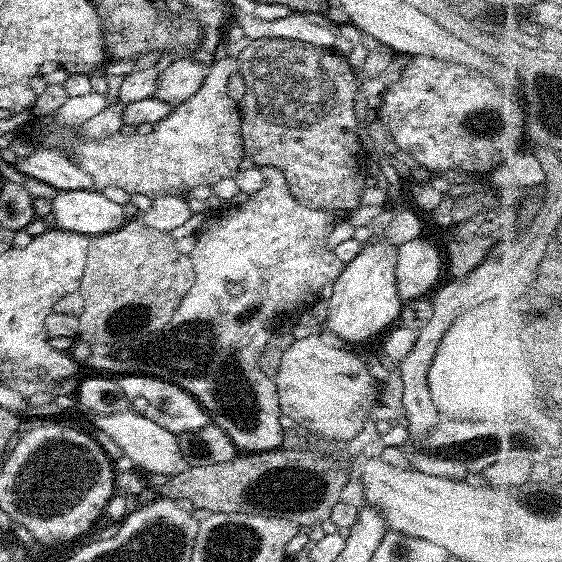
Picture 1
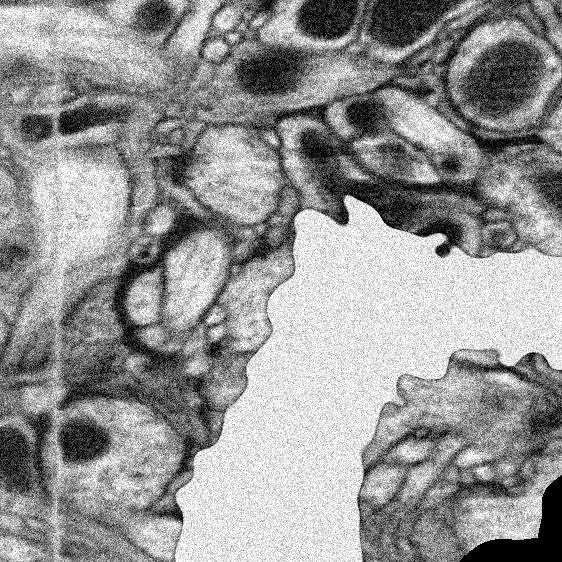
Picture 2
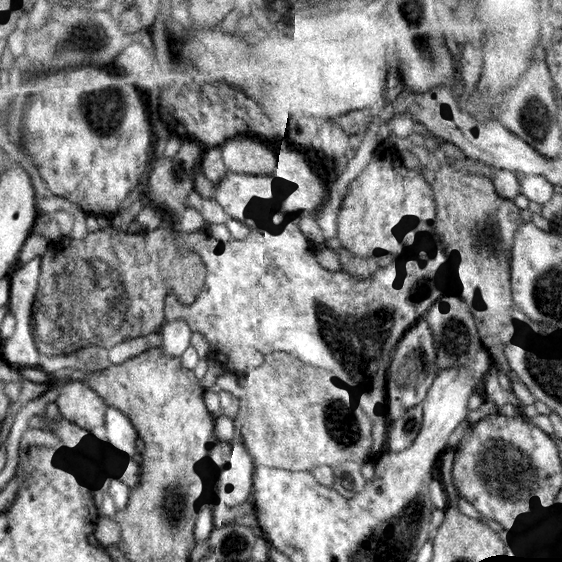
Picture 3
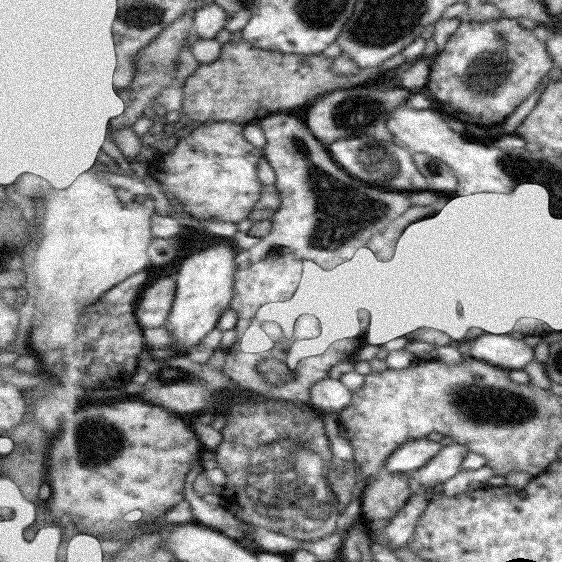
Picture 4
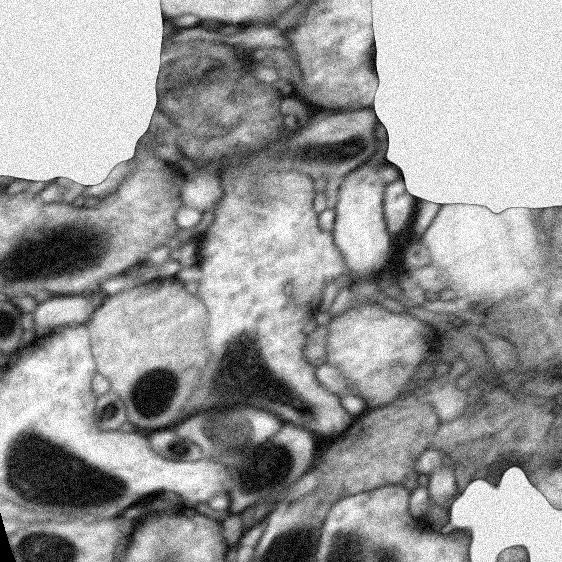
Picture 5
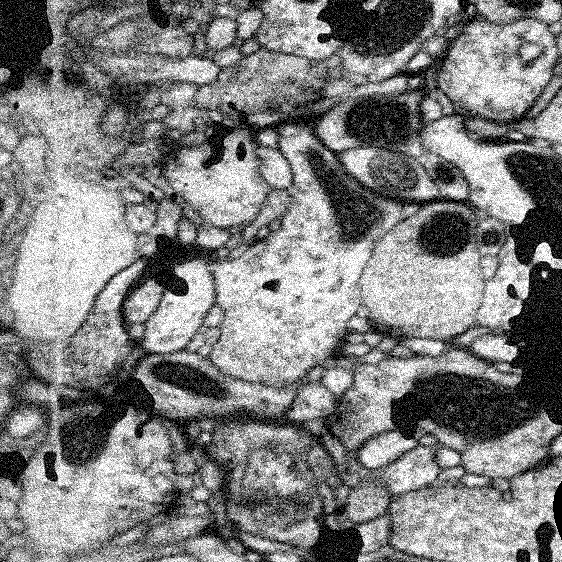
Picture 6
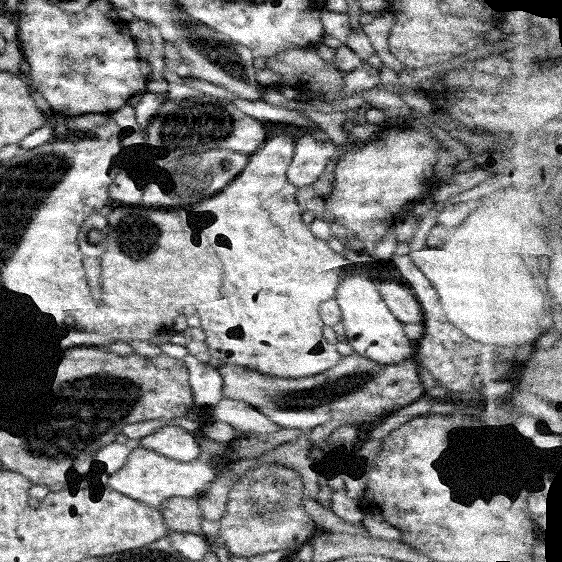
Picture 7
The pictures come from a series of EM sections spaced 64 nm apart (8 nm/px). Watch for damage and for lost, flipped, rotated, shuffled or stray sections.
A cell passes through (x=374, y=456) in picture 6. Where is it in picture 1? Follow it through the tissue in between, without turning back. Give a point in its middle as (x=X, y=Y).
(x=149, y=110)

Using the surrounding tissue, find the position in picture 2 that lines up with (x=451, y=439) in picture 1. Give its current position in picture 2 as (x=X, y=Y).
(x=108, y=126)

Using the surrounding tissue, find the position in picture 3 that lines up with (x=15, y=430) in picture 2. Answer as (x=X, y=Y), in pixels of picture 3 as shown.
(x=107, y=42)

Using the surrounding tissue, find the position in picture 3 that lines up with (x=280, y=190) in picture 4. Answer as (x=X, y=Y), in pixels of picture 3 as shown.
(x=372, y=274)

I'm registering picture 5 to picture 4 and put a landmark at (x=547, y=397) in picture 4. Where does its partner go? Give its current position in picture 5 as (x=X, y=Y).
(x=5, y=286)

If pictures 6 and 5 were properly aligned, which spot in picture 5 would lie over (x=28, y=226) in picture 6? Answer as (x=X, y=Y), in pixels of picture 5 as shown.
(x=533, y=223)

